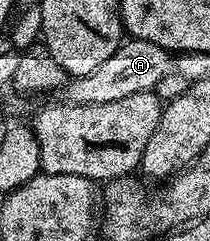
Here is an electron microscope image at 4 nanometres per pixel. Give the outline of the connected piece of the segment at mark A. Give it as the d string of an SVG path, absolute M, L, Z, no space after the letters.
M132 37L118 45L117 51L91 73L70 78L63 88L63 99L75 105L107 105L107 101L119 101L119 97L131 97L131 93L156 91L159 81L175 69L174 56L155 41L143 41Z

